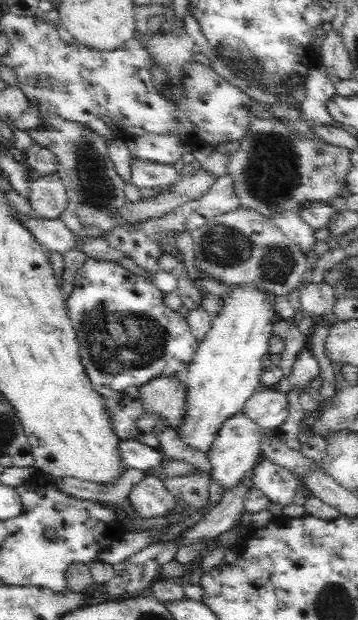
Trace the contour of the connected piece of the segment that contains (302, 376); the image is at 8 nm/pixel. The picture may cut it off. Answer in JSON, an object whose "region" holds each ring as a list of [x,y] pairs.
{"region":[[[306,348],[297,355],[290,374],[286,374],[278,382],[272,382],[272,384],[261,384],[260,382],[254,392],[268,389],[282,394],[288,394],[292,390],[299,391],[310,385],[311,379],[316,378],[319,374],[318,361],[314,358],[311,351]]]}

